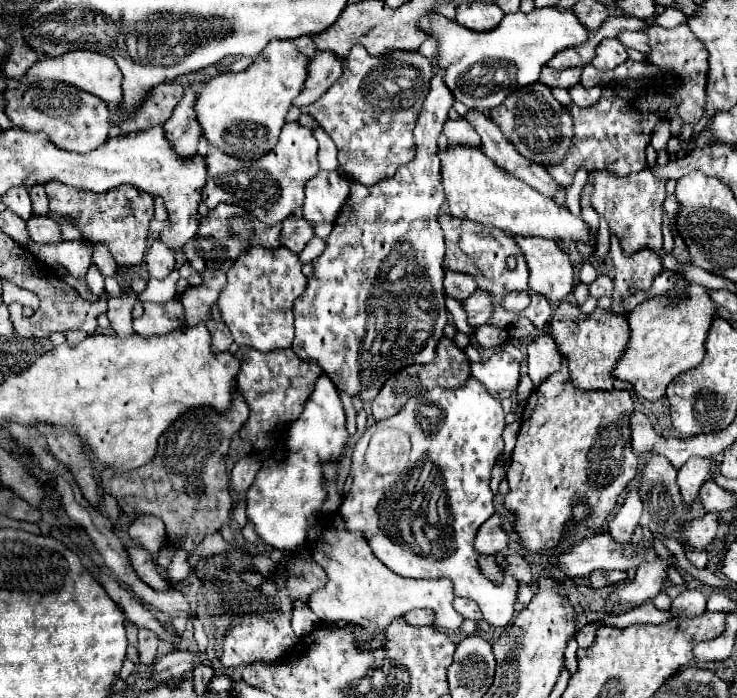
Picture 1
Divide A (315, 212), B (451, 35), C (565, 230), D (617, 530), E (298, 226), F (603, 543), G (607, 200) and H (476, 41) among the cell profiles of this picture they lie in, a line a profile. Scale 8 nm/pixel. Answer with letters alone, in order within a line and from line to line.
A
B H
C
D
E
F
G

